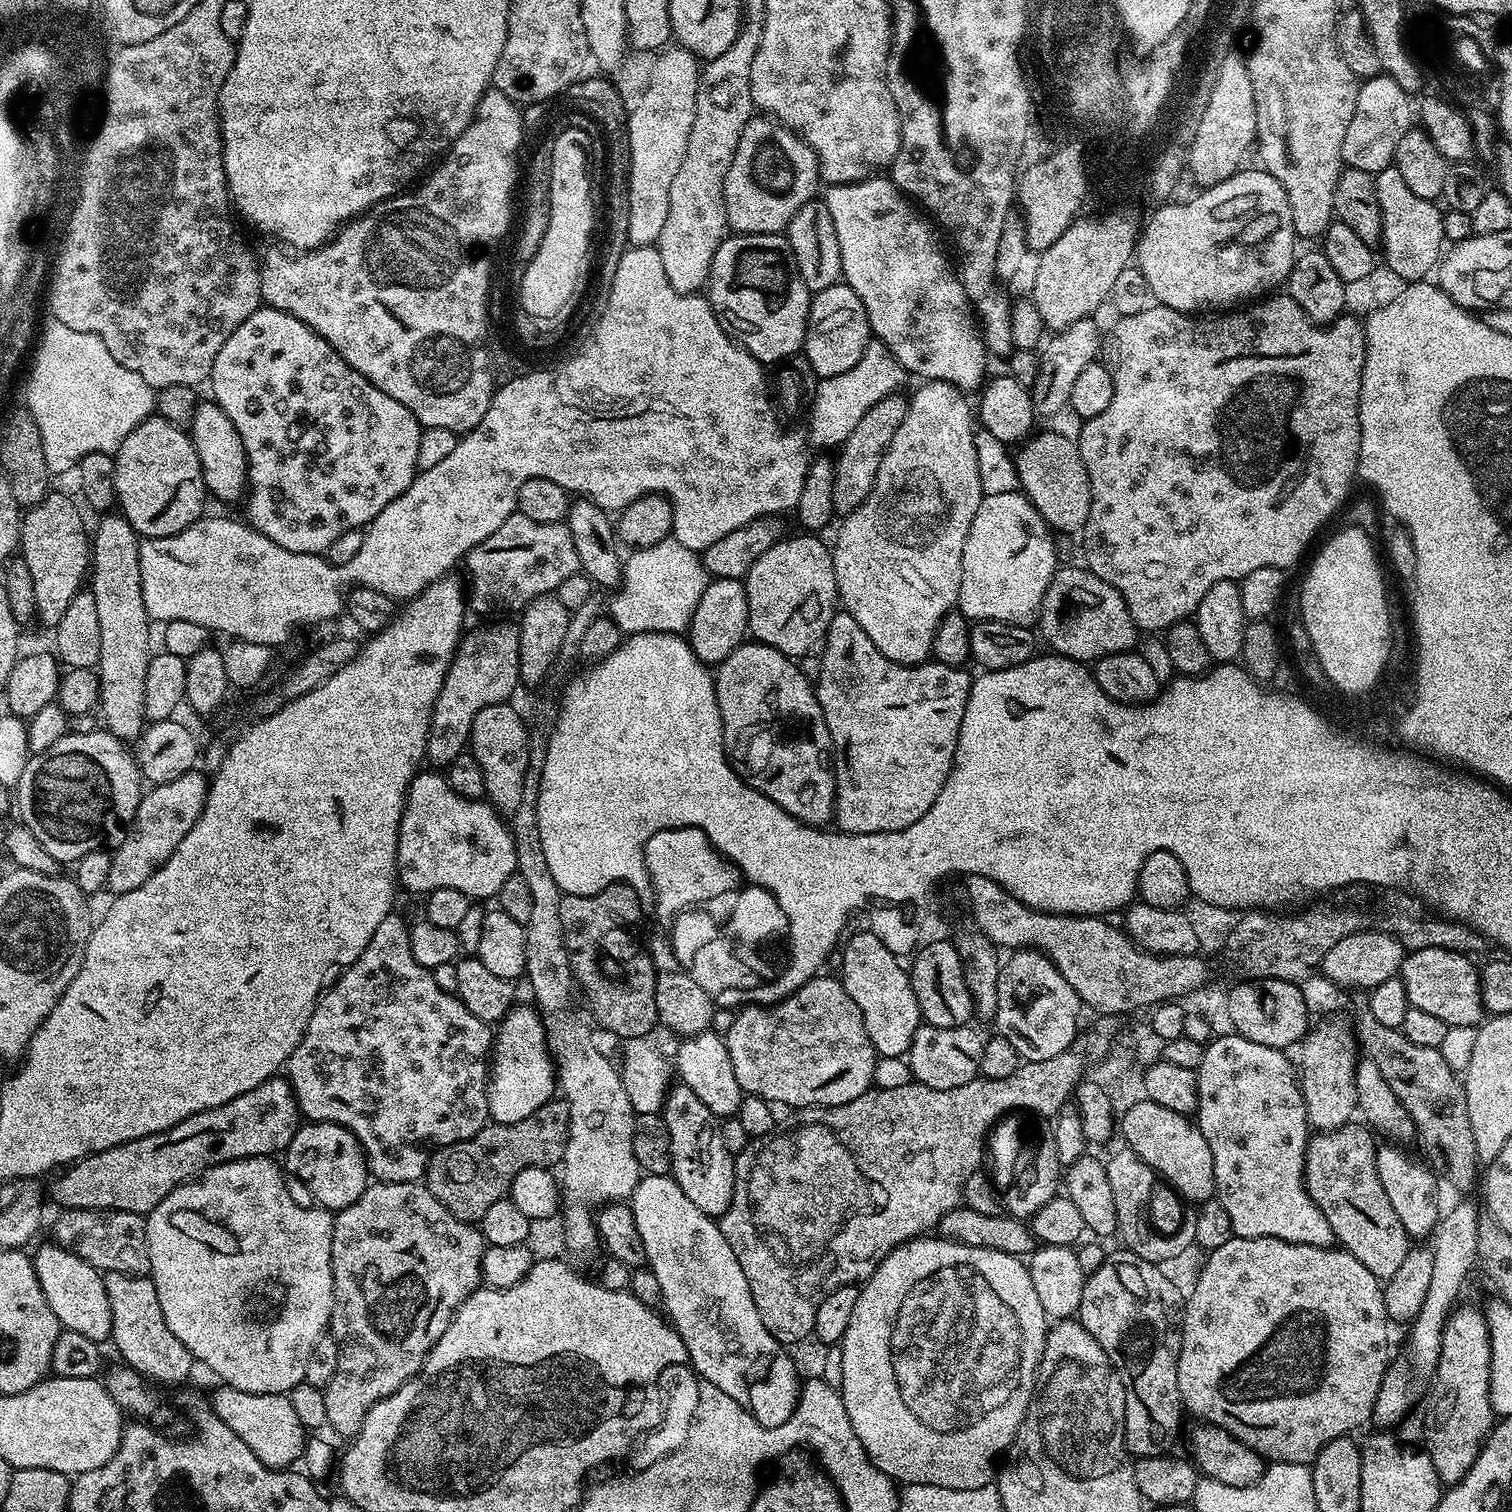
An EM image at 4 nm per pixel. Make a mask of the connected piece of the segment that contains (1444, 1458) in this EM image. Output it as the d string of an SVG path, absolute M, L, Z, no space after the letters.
M1457 1307L1444 1324L1440 1361L1430 1381L1424 1404L1424 1441L1422 1447L1434 1462L1441 1485L1458 1483L1474 1466L1480 1449L1494 1424L1490 1394L1492 1347L1488 1321L1483 1311Z

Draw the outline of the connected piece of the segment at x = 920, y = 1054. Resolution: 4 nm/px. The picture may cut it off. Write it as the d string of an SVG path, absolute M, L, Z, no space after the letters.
M921 1023L906 1053L913 1081L934 1090L954 1090L958 1086L966 1086L980 1076L984 1042L985 1037L979 1036L972 1026L939 1028Z

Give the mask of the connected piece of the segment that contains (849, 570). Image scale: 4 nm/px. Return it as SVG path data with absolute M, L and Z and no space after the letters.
M929 380L919 385L921 388L917 390L908 400L908 409L906 410L906 418L902 418L902 426L898 426L898 430L894 434L894 438L890 442L890 446L886 450L886 454L882 458L882 466L878 466L878 474L874 478L874 486L872 492L862 502L862 506L858 506L854 511L847 513L843 517L844 520L840 524L840 533L836 536L836 544L832 548L832 561L834 562L834 578L836 579L836 590L838 593L839 603L842 605L843 611L848 612L854 618L854 622L858 622L858 626L862 626L862 630L866 630L866 634L870 637L870 642L874 642L874 646L878 646L878 650L882 650L882 654L888 660L893 660L899 664L922 664L931 657L932 643L934 642L934 634L938 630L938 622L947 612L953 611L957 607L960 598L960 587L962 586L962 546L966 542L966 534L970 534L970 522L974 522L974 514L978 514L978 506L983 502L985 495L982 490L982 482L978 478L978 453L974 450L974 408L967 404L965 393L959 388L955 388L953 384L947 384L945 380Z

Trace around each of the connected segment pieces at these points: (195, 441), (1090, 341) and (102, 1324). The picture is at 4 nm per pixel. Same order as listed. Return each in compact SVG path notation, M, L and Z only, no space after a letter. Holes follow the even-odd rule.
M201 399L197 403L190 425L192 445L202 466L204 487L211 495L213 492L224 504L232 504L235 500L243 501L249 482L248 459L242 446L242 438L238 430L234 430L234 422L230 422L230 418L220 409L215 399L207 399Z
M1092 318L1079 320L1070 326L1059 329L1052 341L1039 349L1040 365L1036 381L1030 389L1032 404L1036 408L1037 417L1056 416L1065 411L1070 402L1070 393L1074 391L1074 382L1086 370L1086 366L1097 363L1102 352L1102 331ZM1049 343L1049 344L1048 344ZM1048 344L1048 345L1047 345Z
M55 1242L47 1243L34 1252L34 1263L38 1282L42 1286L42 1294L46 1294L46 1302L50 1310L54 1310L61 1329L86 1334L86 1338L97 1342L107 1341L112 1334L112 1315L110 1314L110 1298L106 1298L106 1286L100 1269L90 1266L90 1262L78 1258L78 1254L74 1254L68 1248L62 1248Z

